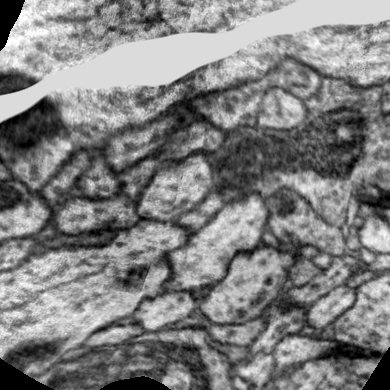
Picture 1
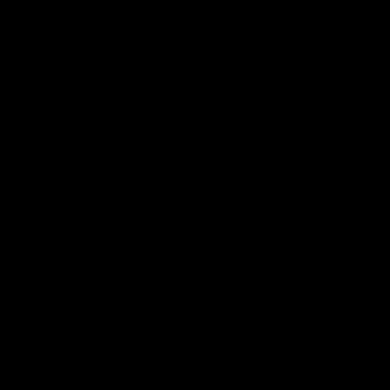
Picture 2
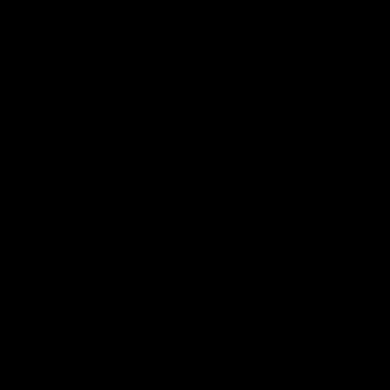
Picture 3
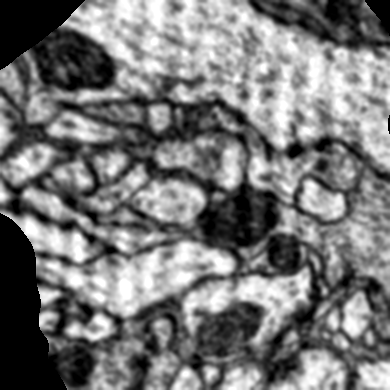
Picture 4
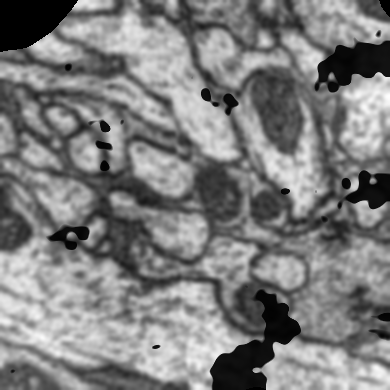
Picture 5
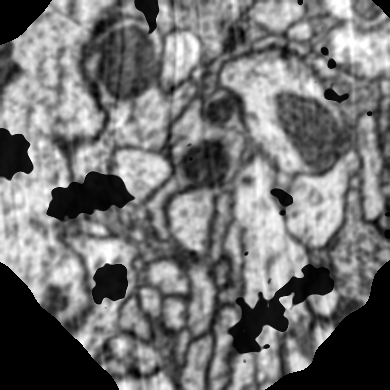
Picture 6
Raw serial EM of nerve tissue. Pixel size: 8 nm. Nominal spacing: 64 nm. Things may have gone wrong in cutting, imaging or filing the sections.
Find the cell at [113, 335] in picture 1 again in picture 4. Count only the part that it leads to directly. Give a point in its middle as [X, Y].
[46, 319]

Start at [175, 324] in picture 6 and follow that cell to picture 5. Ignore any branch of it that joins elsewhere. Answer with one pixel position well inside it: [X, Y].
[66, 122]

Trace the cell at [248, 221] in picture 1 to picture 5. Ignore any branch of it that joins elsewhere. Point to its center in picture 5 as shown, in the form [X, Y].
[163, 56]

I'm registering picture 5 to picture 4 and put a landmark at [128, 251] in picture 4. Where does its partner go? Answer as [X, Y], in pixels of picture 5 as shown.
[165, 105]

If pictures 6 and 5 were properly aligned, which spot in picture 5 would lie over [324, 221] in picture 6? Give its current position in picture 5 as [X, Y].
[215, 38]

